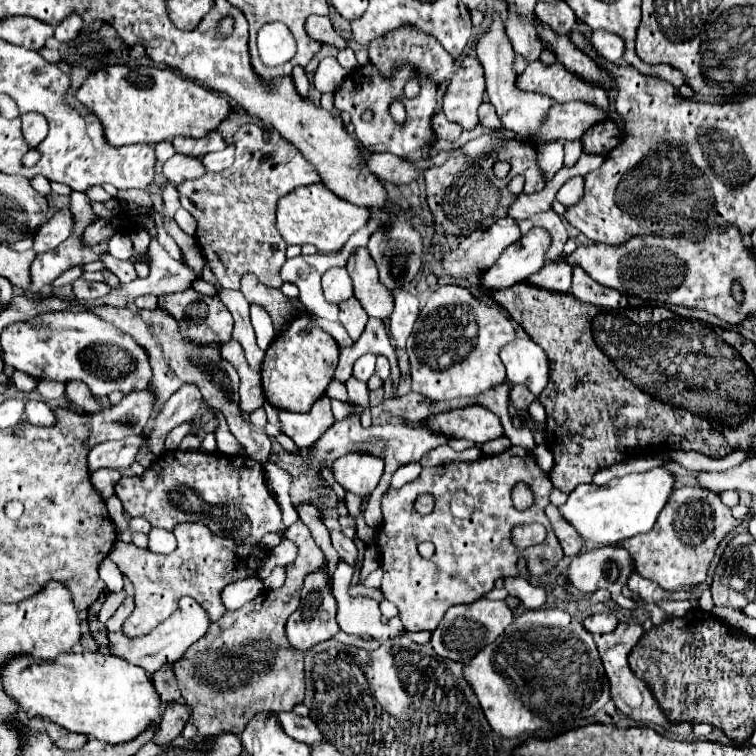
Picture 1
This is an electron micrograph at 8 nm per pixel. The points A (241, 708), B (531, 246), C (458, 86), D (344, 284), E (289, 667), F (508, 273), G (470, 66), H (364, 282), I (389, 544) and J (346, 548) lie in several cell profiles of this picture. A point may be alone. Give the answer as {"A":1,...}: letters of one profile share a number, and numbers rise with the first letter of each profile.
{"A":1,"B":2,"C":3,"D":4,"E":1,"F":2,"G":3,"H":5,"I":6,"J":7}

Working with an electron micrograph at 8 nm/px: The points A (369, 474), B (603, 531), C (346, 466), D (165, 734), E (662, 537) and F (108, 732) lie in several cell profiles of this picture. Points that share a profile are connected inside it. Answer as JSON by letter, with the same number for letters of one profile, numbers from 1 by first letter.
{"A":1,"B":2,"C":1,"D":3,"E":4,"F":5}

